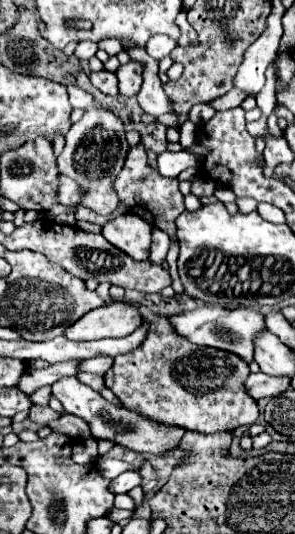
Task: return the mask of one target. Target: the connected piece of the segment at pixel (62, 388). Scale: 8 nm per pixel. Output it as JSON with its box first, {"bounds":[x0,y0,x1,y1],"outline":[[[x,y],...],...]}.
{"bounds":[52,376,184,456],"outline":[[[76,376],[56,380],[52,384],[52,396],[62,402],[62,406],[66,408],[68,414],[86,418],[94,438],[114,440],[116,444],[120,444],[120,446],[124,446],[128,450],[134,450],[134,452],[150,452],[150,454],[158,454],[158,456],[168,454],[170,450],[178,448],[178,442],[180,442],[182,434],[184,434],[184,430],[178,428],[178,426],[158,424],[158,422],[148,420],[148,418],[144,418],[144,416],[140,416],[140,414],[136,414],[132,410],[116,408],[108,400],[104,400],[98,392],[94,392],[90,386],[82,384]]]}

